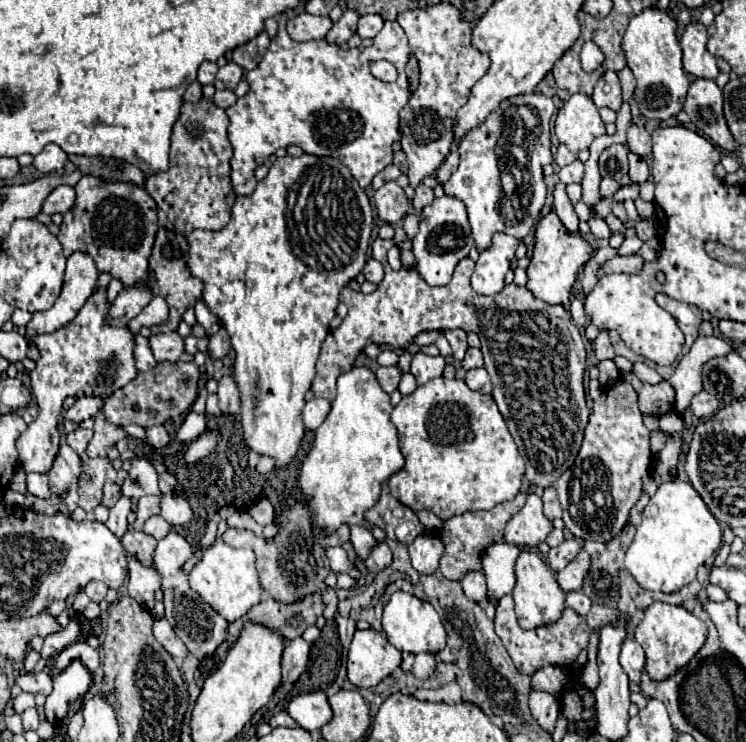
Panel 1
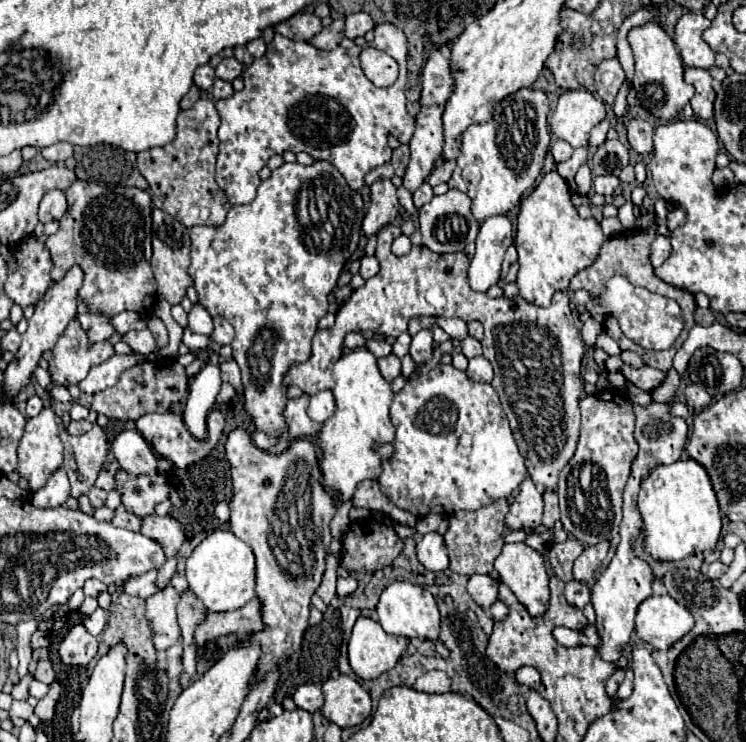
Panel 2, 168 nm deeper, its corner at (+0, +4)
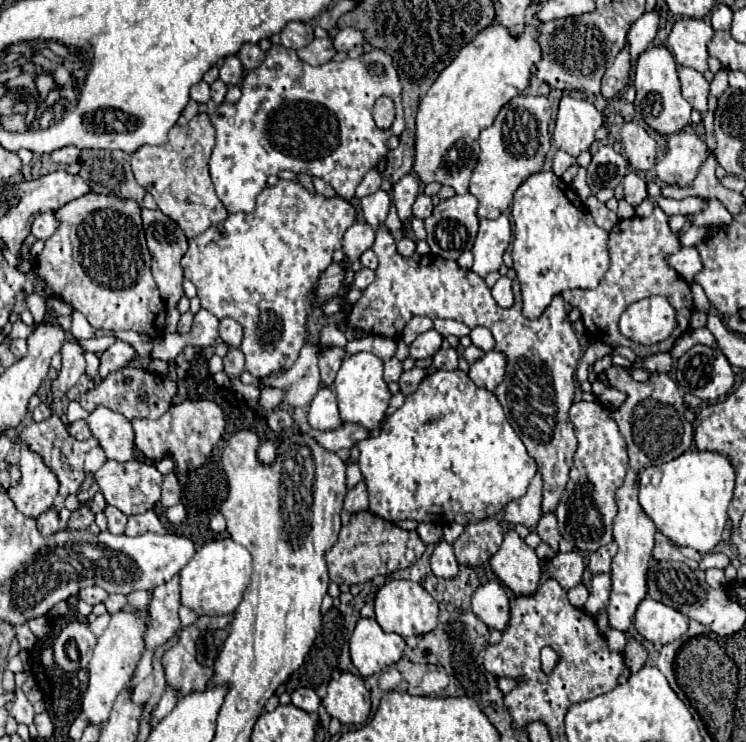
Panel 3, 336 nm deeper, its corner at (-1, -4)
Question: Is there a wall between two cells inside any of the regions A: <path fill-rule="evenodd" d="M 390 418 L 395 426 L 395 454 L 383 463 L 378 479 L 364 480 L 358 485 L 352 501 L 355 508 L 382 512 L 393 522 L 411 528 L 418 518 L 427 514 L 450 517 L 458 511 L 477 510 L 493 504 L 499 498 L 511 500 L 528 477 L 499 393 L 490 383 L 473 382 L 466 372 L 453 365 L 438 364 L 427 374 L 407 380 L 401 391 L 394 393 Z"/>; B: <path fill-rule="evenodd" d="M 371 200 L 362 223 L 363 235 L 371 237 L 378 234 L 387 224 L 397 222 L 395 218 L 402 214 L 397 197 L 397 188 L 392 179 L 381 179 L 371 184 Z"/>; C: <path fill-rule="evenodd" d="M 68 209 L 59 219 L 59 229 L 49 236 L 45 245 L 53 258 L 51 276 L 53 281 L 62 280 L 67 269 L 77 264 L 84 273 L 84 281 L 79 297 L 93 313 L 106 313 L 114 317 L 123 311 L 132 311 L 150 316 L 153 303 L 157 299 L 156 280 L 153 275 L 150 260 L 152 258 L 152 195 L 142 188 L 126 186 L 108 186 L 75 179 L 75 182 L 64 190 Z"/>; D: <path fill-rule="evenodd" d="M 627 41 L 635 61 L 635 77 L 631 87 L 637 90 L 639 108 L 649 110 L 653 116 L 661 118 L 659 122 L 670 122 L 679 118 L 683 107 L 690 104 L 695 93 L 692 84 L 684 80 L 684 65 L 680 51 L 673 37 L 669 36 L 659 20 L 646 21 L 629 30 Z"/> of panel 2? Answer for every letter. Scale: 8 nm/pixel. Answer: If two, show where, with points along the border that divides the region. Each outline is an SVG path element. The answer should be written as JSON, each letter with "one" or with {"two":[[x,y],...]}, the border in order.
{"A":{"two":[[378,479],[380,489],[396,505],[410,511],[417,518]]},"B":"one","C":"one","D":"one"}

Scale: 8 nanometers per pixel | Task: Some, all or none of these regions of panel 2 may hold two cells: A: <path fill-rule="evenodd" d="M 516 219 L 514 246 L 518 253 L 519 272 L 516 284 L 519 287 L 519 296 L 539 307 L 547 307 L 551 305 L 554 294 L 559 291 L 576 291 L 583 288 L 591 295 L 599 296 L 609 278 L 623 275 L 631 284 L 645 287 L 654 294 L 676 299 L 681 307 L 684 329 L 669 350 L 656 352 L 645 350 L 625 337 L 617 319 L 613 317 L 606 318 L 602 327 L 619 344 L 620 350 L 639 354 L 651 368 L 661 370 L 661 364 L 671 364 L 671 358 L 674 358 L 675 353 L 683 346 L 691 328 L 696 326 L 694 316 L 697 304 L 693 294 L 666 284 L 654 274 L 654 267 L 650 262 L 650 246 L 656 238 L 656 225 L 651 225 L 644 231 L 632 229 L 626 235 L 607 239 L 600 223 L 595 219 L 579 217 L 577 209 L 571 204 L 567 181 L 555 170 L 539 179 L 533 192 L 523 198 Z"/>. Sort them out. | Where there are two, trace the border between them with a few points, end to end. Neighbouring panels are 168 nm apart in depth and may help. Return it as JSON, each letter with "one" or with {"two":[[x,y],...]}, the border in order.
{"A":{"two":[[607,240],[602,244],[592,262],[581,269],[570,280],[569,288]]}}

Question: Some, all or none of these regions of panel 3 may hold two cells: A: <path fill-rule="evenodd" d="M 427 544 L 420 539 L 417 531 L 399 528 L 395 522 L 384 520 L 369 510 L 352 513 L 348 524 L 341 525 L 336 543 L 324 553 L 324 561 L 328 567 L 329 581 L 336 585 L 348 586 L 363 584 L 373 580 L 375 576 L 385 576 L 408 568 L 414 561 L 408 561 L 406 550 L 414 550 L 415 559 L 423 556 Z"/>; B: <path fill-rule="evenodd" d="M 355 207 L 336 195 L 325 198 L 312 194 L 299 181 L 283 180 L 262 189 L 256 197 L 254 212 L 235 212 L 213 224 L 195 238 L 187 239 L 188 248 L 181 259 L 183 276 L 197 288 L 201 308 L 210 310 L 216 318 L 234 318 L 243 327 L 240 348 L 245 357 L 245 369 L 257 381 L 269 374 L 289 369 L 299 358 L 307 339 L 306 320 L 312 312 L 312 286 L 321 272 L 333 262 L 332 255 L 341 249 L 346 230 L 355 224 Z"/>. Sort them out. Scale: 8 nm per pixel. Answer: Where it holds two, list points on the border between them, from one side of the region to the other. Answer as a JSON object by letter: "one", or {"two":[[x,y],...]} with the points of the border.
{"A":"one","B":"one"}

